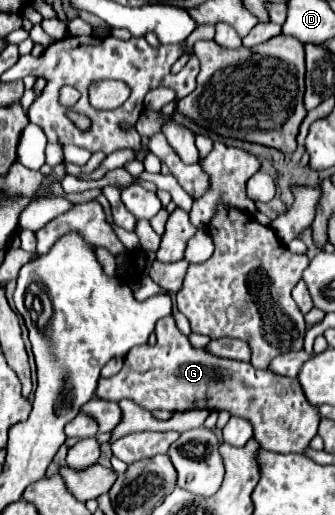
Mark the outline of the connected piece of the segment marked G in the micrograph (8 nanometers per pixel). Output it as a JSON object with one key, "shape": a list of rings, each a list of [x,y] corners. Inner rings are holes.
{"shape":[[[166,316],[156,322],[156,344],[154,346],[136,346],[124,358],[124,366],[118,374],[110,378],[100,378],[96,396],[102,400],[120,402],[122,398],[132,400],[140,408],[154,412],[154,410],[192,410],[192,408],[206,408],[206,410],[226,410],[232,416],[240,416],[248,420],[254,428],[254,438],[260,442],[264,450],[282,452],[282,454],[302,454],[310,446],[310,440],[316,436],[318,430],[318,410],[308,404],[300,384],[296,378],[276,376],[268,370],[258,370],[250,362],[230,360],[214,356],[206,352],[206,348],[194,348],[178,328],[172,316]]]}

